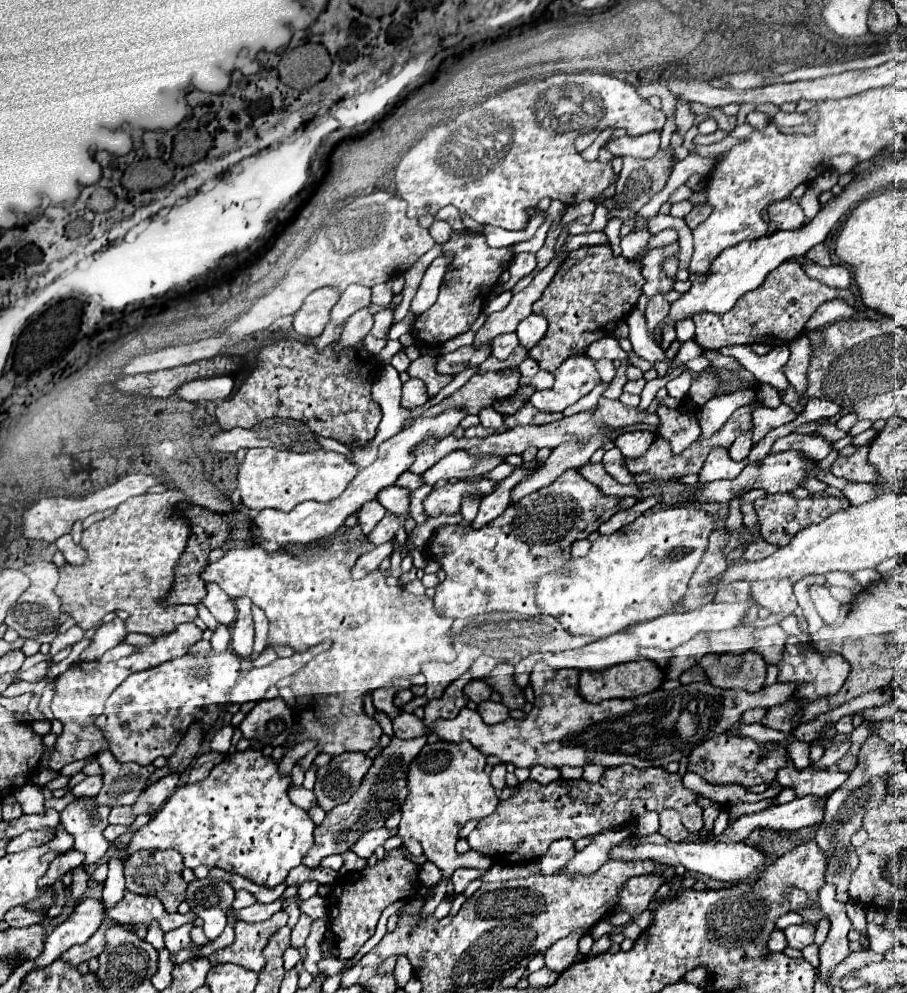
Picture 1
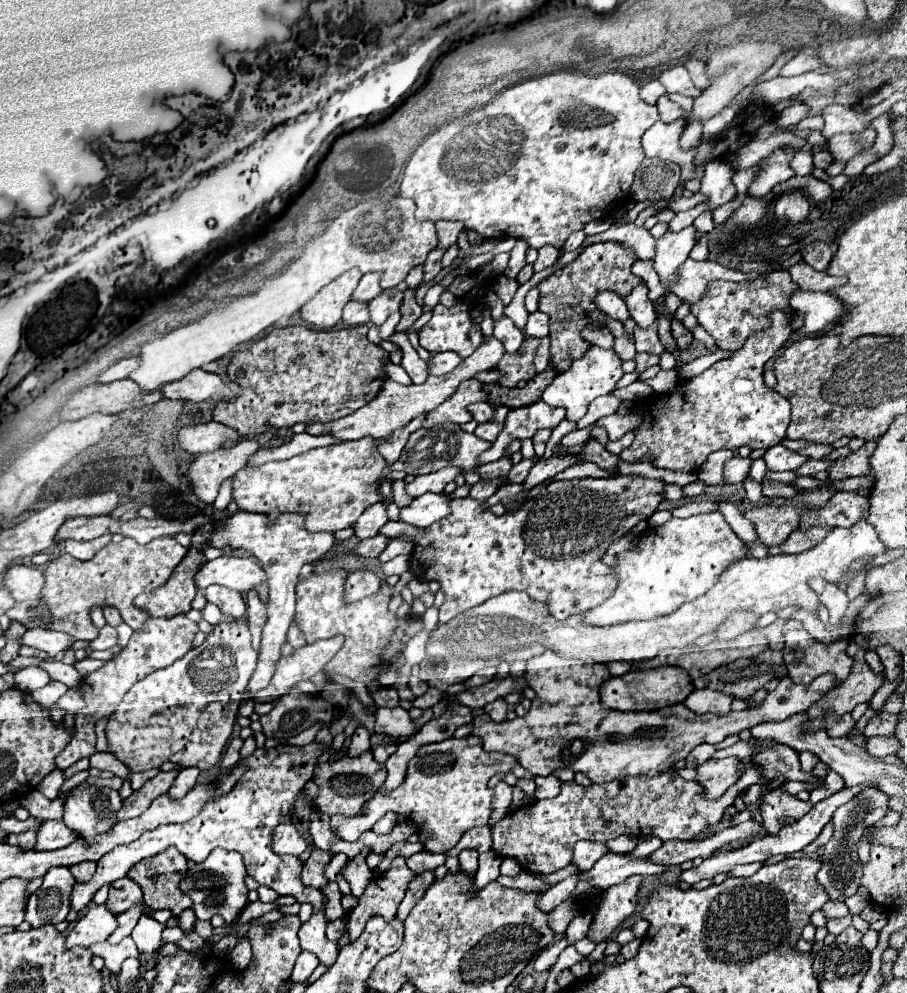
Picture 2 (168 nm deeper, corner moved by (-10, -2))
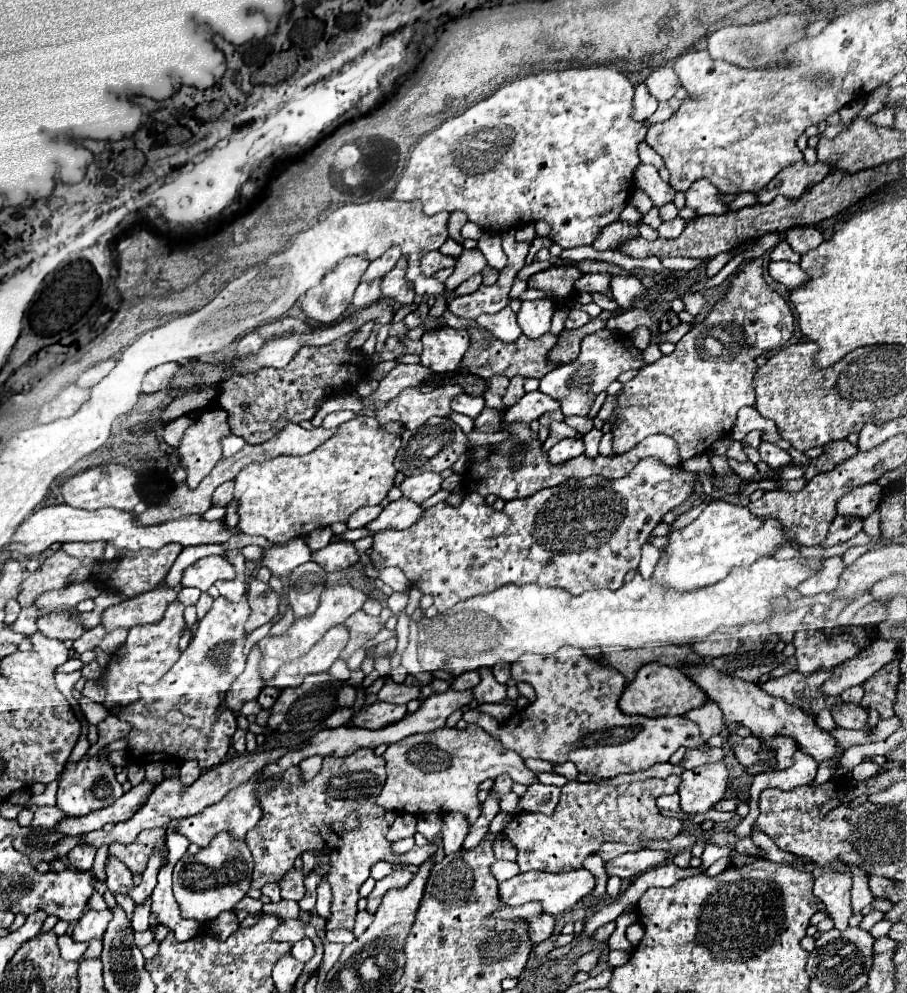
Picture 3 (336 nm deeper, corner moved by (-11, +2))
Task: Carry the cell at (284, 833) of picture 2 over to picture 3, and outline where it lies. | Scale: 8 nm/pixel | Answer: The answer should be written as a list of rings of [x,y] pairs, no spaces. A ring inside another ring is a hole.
[[[359,749],[357,753],[349,755],[349,757],[323,757],[323,767],[321,771],[311,779],[305,781],[301,779],[301,771],[299,767],[291,767],[287,769],[287,773],[283,773],[283,777],[279,777],[277,781],[263,781],[257,785],[257,801],[259,807],[263,811],[263,817],[259,819],[259,825],[255,825],[255,829],[251,829],[251,833],[247,833],[247,845],[253,853],[255,859],[255,869],[253,869],[253,879],[251,885],[255,889],[263,889],[265,883],[277,883],[281,881],[281,877],[293,869],[293,861],[305,853],[305,851],[321,851],[329,857],[329,873],[327,873],[327,883],[331,885],[331,917],[327,919],[327,931],[331,929],[347,929],[353,931],[355,927],[355,915],[357,915],[357,901],[359,901],[359,887],[365,883],[365,879],[371,873],[371,867],[379,861],[389,861],[395,865],[421,865],[425,859],[429,859],[439,845],[429,843],[425,847],[413,847],[411,851],[397,855],[391,851],[391,843],[387,841],[388,824],[384,819],[385,809],[379,805],[375,805],[375,797],[381,793],[381,787],[385,785],[385,761],[383,757],[377,757],[373,753],[373,749]],[[349,813],[357,813],[359,819],[359,827],[347,831],[345,827],[345,817]]]

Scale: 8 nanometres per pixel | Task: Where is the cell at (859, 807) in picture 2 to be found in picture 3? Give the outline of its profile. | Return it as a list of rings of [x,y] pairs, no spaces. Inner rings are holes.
[[[829,871],[815,879],[813,893],[825,905],[829,917],[835,921],[835,929],[843,931],[849,927],[849,917],[853,915],[851,907],[851,875],[841,871]]]

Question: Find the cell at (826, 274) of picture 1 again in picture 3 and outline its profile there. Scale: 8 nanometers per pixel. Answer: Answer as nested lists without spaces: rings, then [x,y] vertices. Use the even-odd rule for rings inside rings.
[[[771,261],[769,273],[773,281],[783,283],[789,289],[795,289],[807,281],[807,273],[797,263],[789,263],[789,261]]]

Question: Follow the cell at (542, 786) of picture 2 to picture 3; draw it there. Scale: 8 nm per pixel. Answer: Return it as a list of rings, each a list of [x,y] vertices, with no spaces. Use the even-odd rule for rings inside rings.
[[[543,783],[529,785],[525,795],[519,797],[517,811],[551,815],[555,811],[557,801],[559,801],[559,793],[561,793],[559,787],[551,787],[551,785],[543,785]]]

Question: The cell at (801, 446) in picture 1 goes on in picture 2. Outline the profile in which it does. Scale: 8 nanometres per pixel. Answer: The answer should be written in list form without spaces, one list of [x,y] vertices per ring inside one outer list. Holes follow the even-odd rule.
[[[774,445],[764,453],[764,461],[770,471],[788,471],[788,469],[796,471],[798,467],[802,467],[808,461],[808,457],[796,451],[790,451],[784,445]]]

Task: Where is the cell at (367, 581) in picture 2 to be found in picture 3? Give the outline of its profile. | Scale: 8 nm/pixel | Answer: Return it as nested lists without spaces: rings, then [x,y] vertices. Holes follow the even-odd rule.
[[[335,585],[335,587],[325,587],[323,593],[321,593],[321,603],[319,603],[319,609],[311,615],[311,617],[299,617],[293,621],[293,625],[283,633],[283,635],[267,635],[265,639],[261,639],[257,645],[263,653],[263,661],[261,661],[261,667],[259,667],[259,675],[263,679],[263,683],[271,681],[271,677],[275,677],[277,669],[287,663],[287,661],[293,661],[297,657],[301,657],[303,653],[307,653],[321,637],[323,633],[331,627],[331,625],[339,625],[343,623],[349,615],[357,613],[363,603],[367,601],[367,595],[353,589],[351,585]]]

